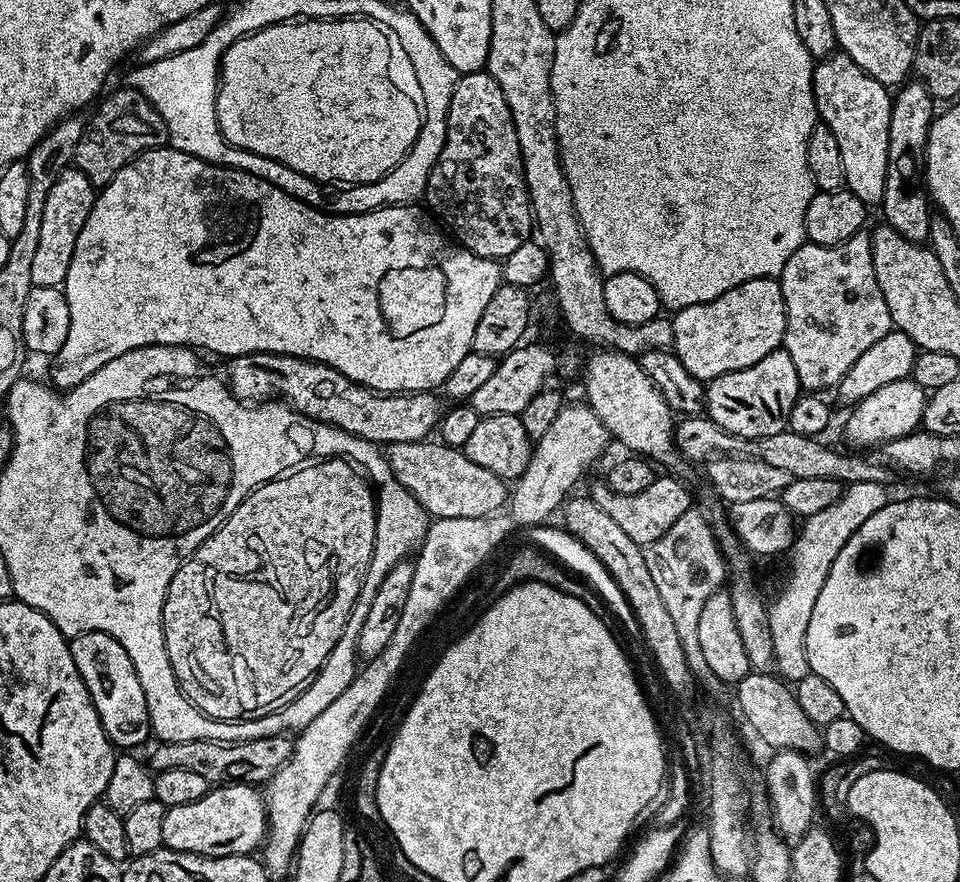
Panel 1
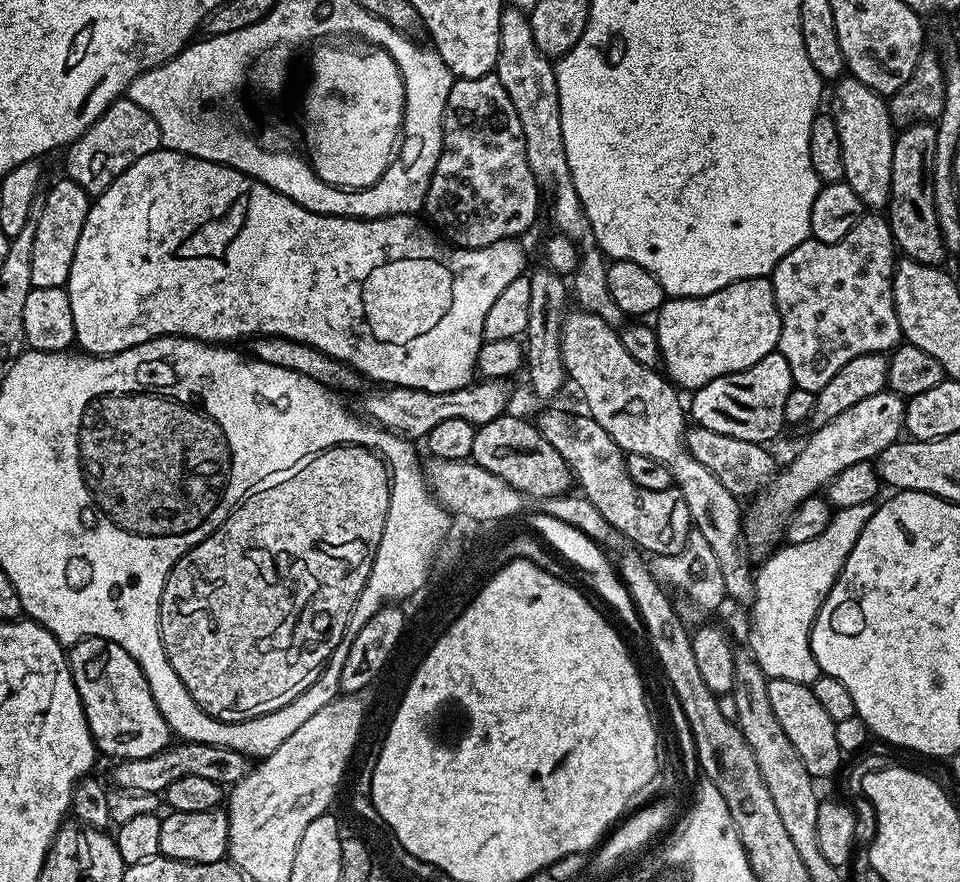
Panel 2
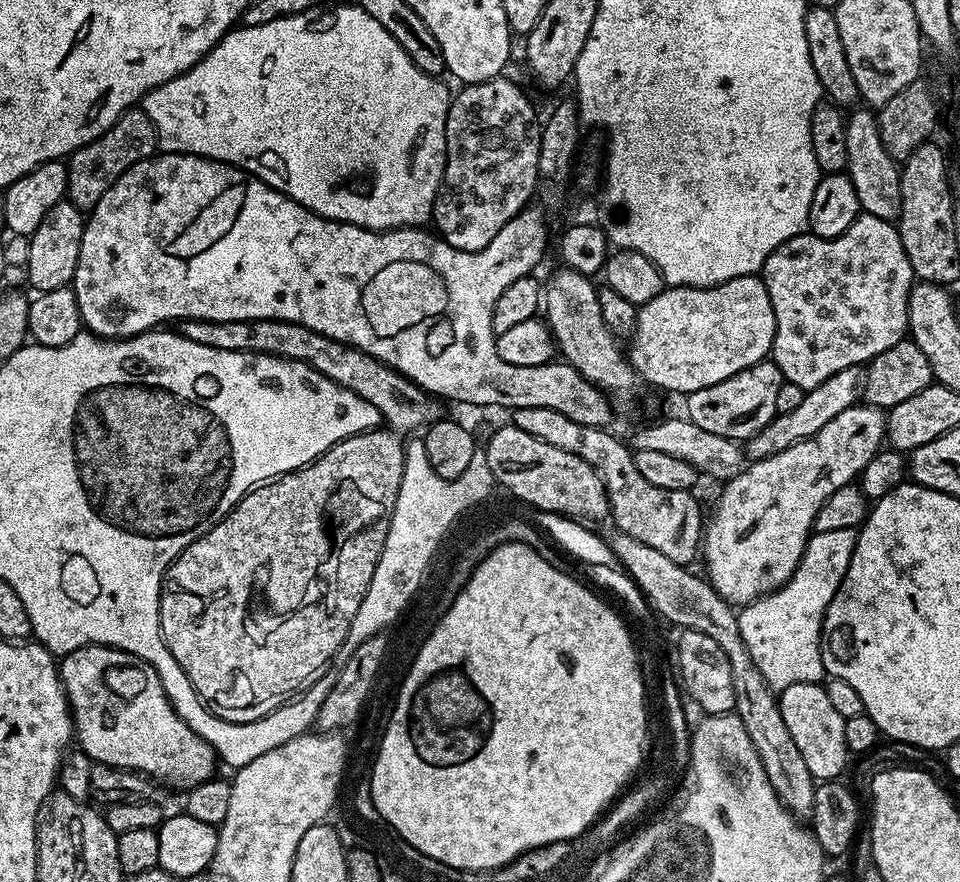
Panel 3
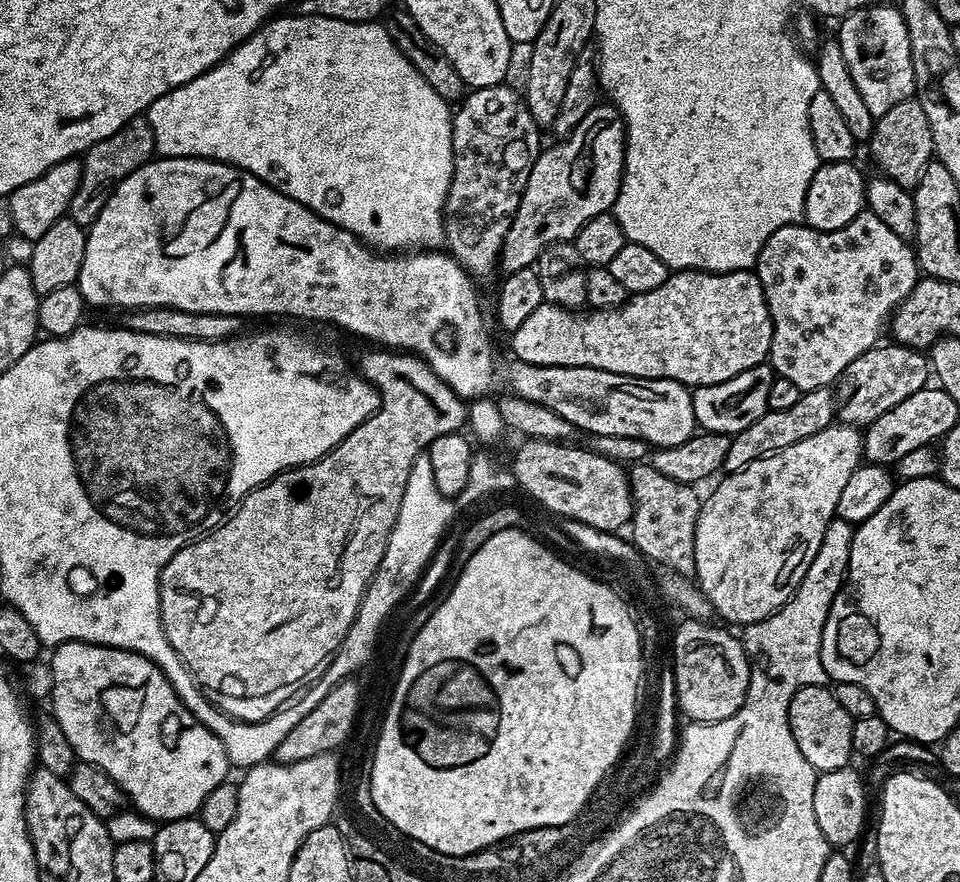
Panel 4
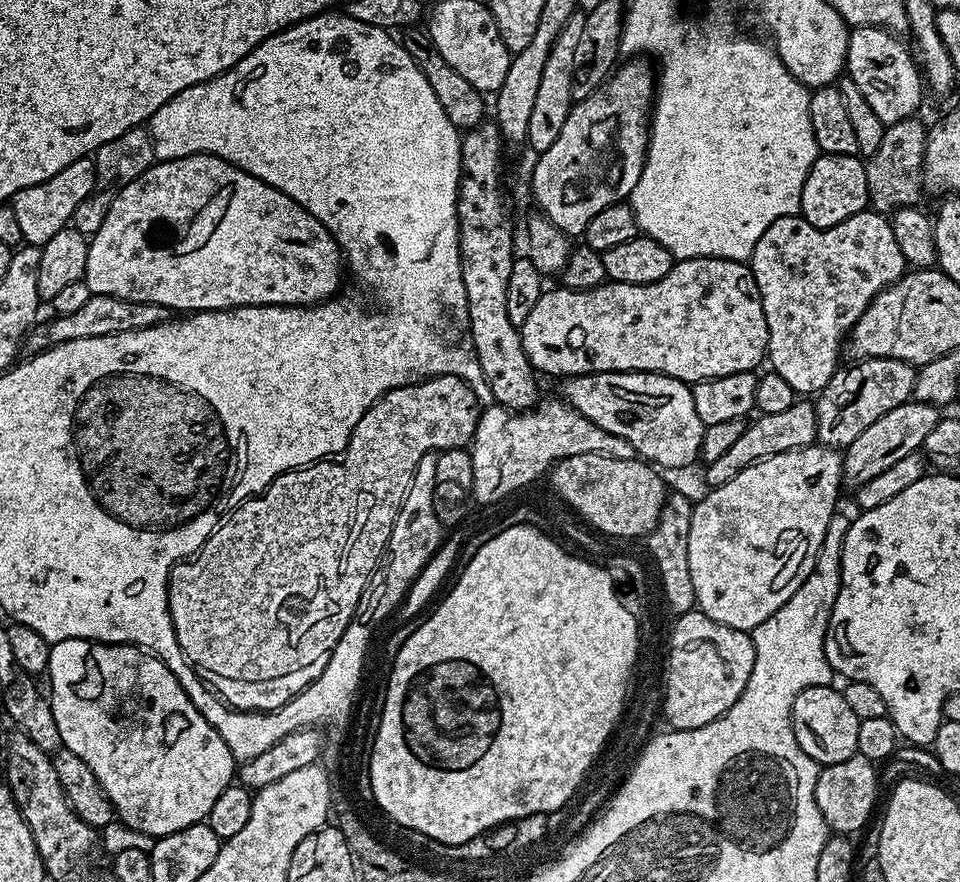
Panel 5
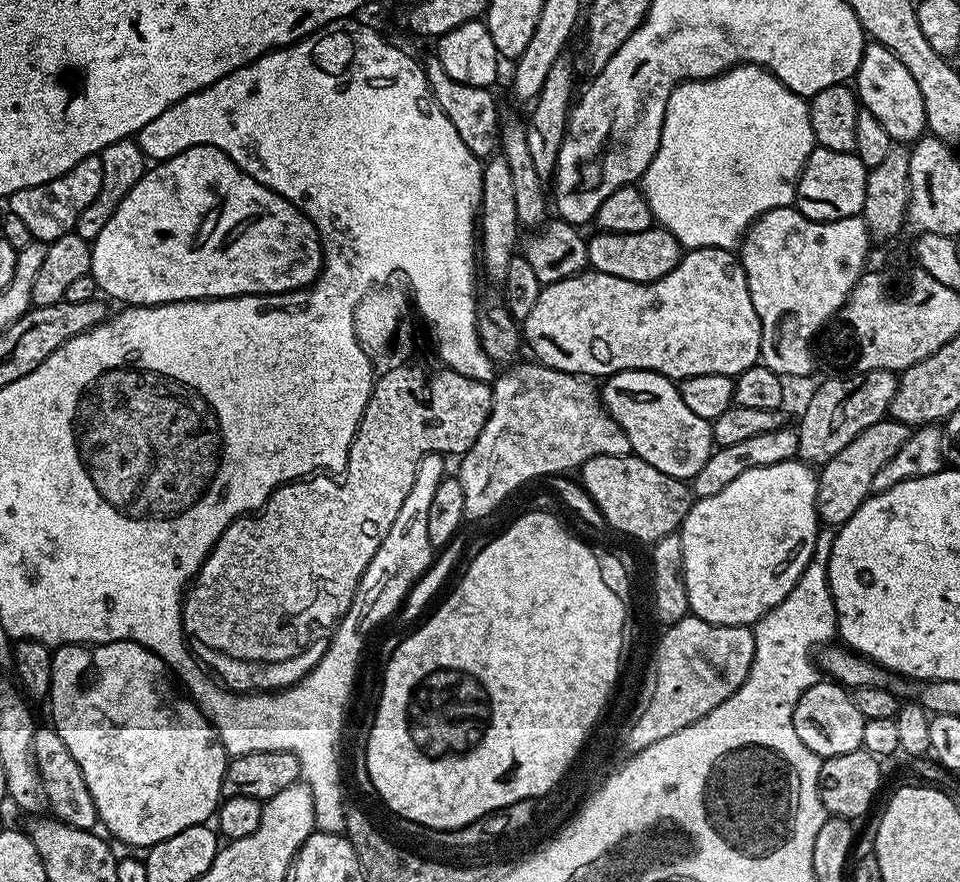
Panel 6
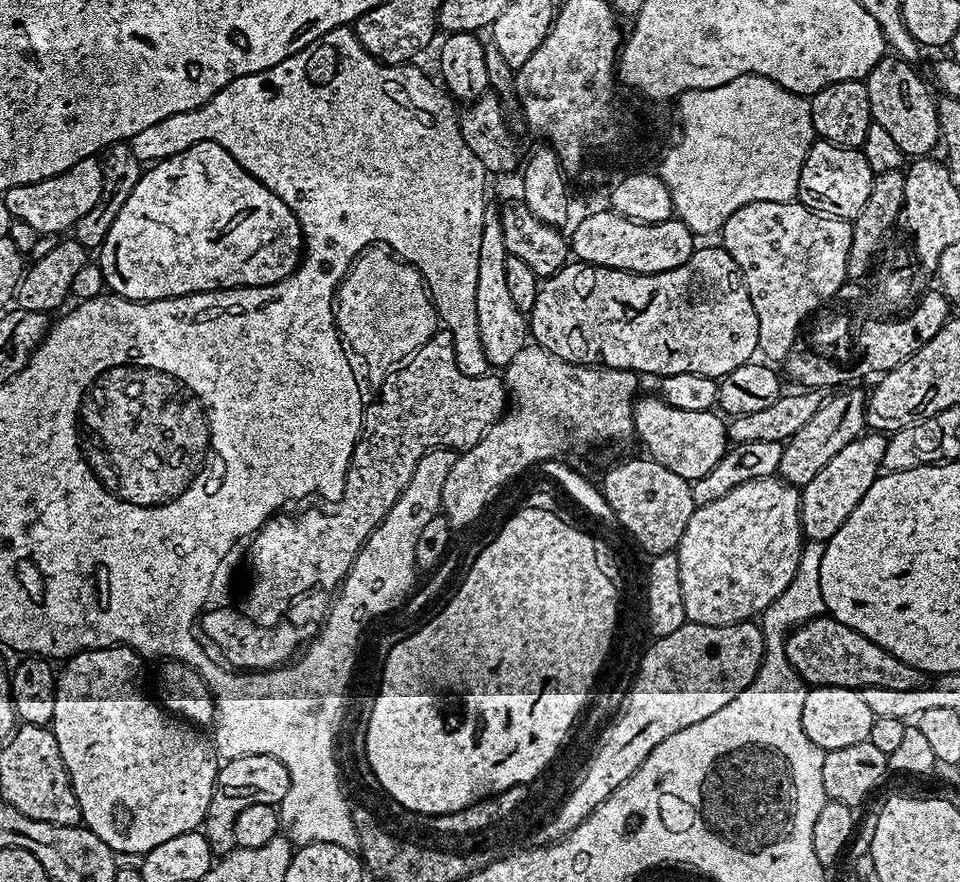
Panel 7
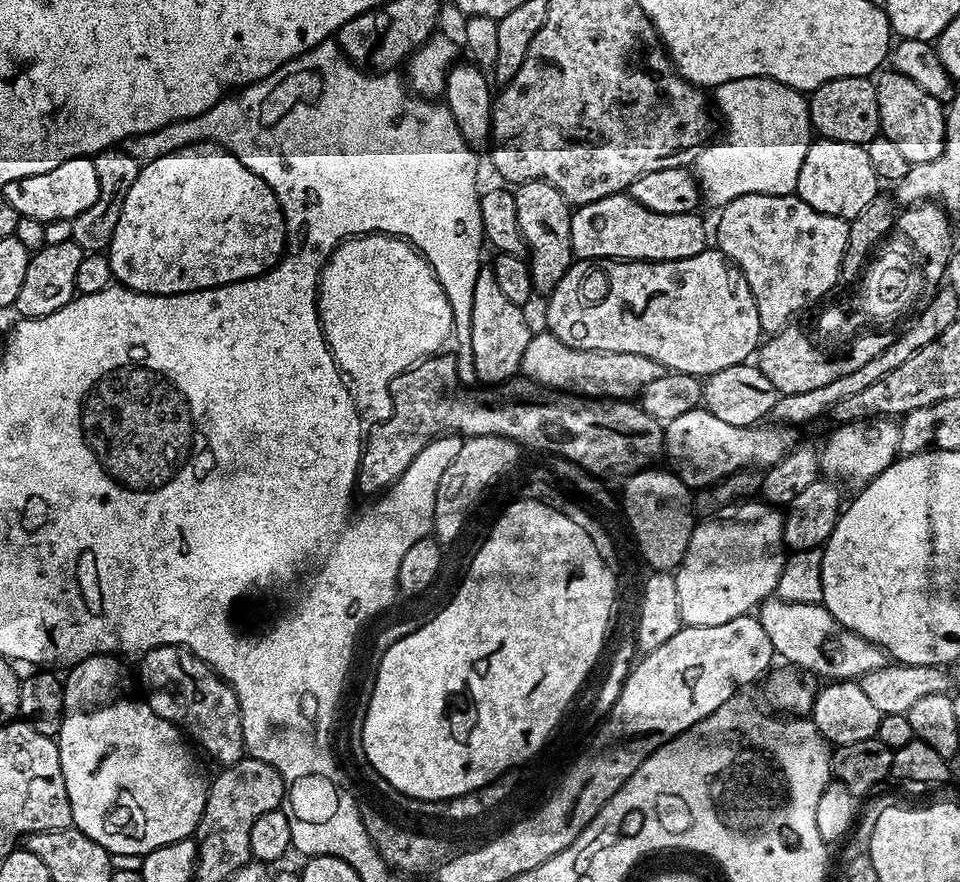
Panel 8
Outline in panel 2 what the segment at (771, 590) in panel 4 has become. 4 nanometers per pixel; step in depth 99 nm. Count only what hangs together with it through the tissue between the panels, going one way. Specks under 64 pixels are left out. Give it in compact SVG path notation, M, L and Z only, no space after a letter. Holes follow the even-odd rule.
M885 390L870 398L862 398L862 402L857 402L854 406L850 406L850 410L838 414L834 422L819 425L815 429L816 433L805 442L804 449L785 468L783 465L776 472L775 476L763 486L759 495L752 500L754 502L749 508L747 505L742 517L744 543L749 549L753 553L760 551L763 553L771 549L779 536L781 539L789 516L803 500L827 489L828 483L838 474L842 474L846 466L854 466L854 462L863 460L875 461L880 452L886 450L886 446L897 443L901 439L904 427L905 403L905 397L891 390Z

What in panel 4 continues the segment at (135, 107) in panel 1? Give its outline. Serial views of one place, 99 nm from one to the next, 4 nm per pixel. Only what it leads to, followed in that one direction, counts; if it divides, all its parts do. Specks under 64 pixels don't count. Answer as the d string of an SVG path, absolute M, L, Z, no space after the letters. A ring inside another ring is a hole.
M141 114L126 122L122 130L110 134L110 138L102 138L102 142L94 142L82 156L82 182L78 182L78 190L74 190L74 198L70 198L67 219L78 222L82 229L91 228L98 214L102 214L102 206L110 198L110 194L134 170L153 159L156 152L154 130L150 130L147 115Z

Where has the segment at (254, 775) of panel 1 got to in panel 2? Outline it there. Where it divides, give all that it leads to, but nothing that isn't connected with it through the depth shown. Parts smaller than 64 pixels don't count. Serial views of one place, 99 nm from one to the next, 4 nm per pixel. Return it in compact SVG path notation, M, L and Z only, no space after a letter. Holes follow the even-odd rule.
M172 742L158 754L150 754L150 758L130 758L113 763L112 784L117 789L135 793L162 794L170 786L170 782L178 782L178 778L198 774L198 778L206 778L210 782L218 782L231 786L246 778L250 770L249 757L238 750L230 750L217 744L189 744Z

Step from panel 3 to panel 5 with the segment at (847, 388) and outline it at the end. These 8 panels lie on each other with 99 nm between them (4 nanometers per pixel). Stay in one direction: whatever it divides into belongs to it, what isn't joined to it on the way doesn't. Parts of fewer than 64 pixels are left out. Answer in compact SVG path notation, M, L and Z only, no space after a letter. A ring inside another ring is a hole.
M798 398L787 410L782 410L778 414L760 414L757 417L753 424L745 423L741 436L717 460L710 462L703 469L704 480L708 483L709 489L730 482L734 474L746 470L746 466L754 462L765 460L774 454L786 454L786 450L809 448L811 444L817 443L816 405L811 399Z

